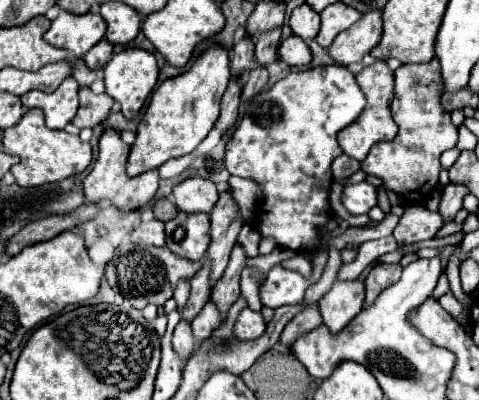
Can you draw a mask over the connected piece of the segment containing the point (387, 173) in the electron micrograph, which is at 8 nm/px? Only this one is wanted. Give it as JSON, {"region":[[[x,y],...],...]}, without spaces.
{"region":[[[436,57],[426,65],[400,65],[394,71],[396,79],[396,97],[392,101],[392,117],[398,125],[398,135],[390,143],[374,145],[368,157],[362,161],[362,171],[368,175],[376,175],[382,179],[388,191],[398,193],[402,199],[410,203],[426,203],[430,193],[438,187],[438,171],[440,171],[440,155],[446,149],[452,149],[458,141],[458,129],[450,121],[450,113],[442,109],[442,93],[440,93],[440,65],[436,65]]]}

